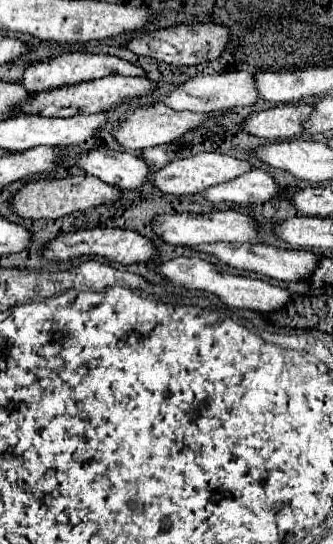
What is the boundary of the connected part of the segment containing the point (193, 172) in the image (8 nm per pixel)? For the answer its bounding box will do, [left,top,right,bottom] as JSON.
[152,153,252,195]

